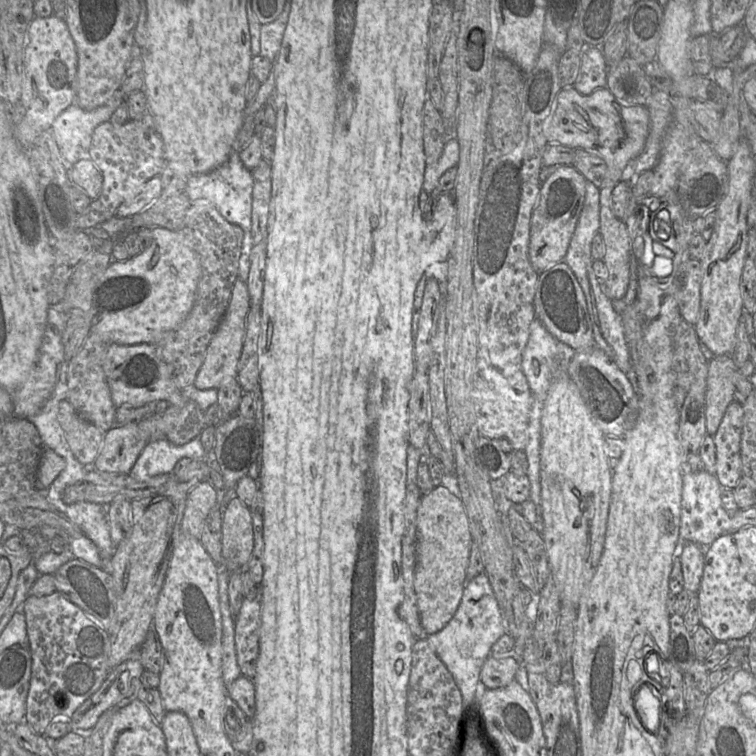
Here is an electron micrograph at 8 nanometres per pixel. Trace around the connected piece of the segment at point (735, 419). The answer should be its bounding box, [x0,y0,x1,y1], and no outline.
[713,400,742,490]

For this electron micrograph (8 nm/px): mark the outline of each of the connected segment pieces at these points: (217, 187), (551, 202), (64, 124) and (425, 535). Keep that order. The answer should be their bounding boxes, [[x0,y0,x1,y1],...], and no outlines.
[[186,152,253,280],[528,165,586,274],[50,90,124,165],[414,484,473,635]]

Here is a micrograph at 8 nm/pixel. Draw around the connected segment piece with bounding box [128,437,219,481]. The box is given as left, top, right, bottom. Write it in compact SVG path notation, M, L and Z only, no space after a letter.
M196 437L180 446L166 439L146 443L128 475L138 481L146 481L157 475L171 474L182 458L205 460L211 468L219 470L212 453L207 452L199 437Z

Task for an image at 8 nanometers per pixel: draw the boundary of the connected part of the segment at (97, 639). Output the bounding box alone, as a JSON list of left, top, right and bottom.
[22,591,109,736]

